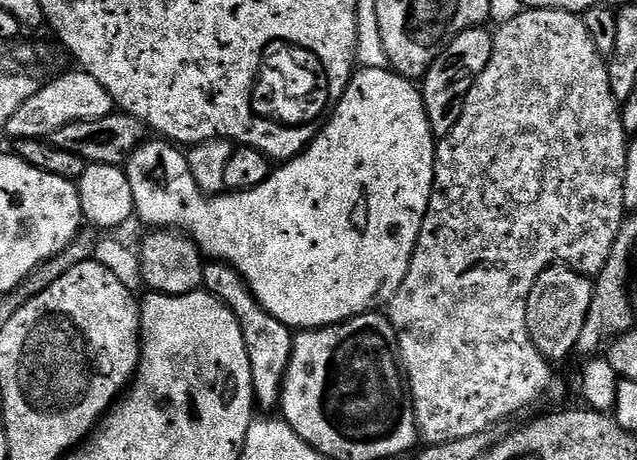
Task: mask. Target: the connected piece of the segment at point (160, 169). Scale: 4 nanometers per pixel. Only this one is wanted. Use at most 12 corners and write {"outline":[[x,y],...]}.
{"outline":[[359,69],[295,158],[210,197],[147,140],[137,221],[295,331],[404,284],[434,191],[422,91]]}

